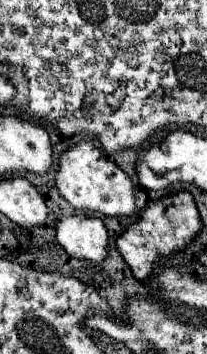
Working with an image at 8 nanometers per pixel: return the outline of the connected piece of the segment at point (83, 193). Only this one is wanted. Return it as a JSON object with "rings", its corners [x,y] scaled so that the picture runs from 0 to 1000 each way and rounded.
{"rings":[[[391,398],[285,438],[275,534],[343,585],[411,602],[488,602],[507,613],[623,613],[681,590],[652,573],[652,534],[604,483],[585,483],[449,398]]]}

